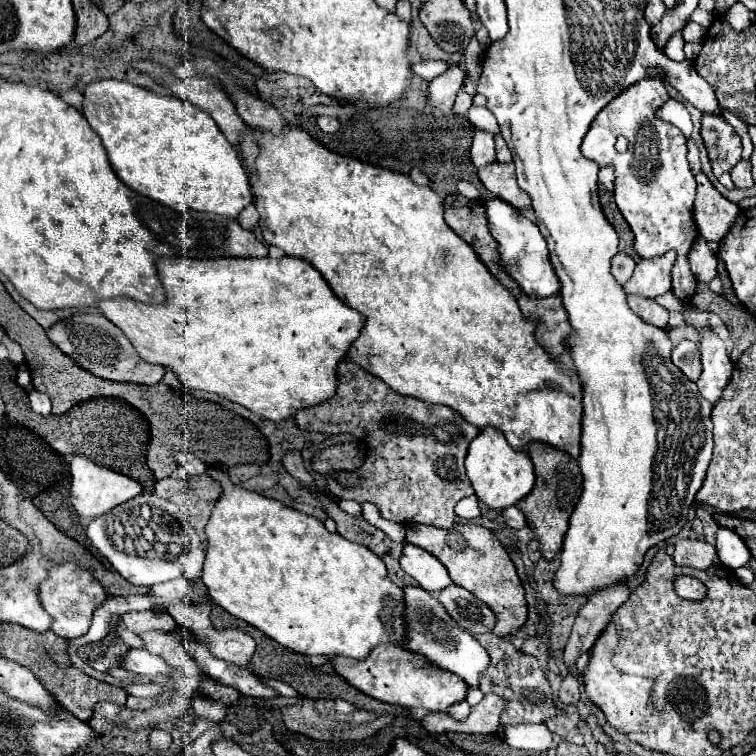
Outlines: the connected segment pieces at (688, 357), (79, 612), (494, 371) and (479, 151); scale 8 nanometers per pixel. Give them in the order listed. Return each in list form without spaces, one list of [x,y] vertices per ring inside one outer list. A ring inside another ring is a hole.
[[[682,339],[674,349],[672,349],[672,363],[690,379],[698,381],[702,363],[700,363],[700,345],[690,339]]]
[[[74,563],[52,565],[48,573],[50,573],[48,579],[40,585],[40,599],[42,599],[44,609],[54,619],[52,631],[64,639],[76,639],[76,637],[86,635],[90,629],[92,613],[100,605],[100,601],[106,599],[106,591],[86,569],[80,569]]]
[[[296,125],[284,127],[280,135],[272,135],[272,131],[268,131],[268,129],[252,129],[252,133],[244,135],[238,143],[242,149],[244,167],[250,175],[254,207],[260,215],[262,239],[268,245],[280,247],[282,251],[286,251],[286,255],[294,255],[294,257],[302,257],[302,259],[310,261],[322,273],[322,277],[328,281],[334,295],[338,299],[342,299],[350,309],[354,309],[366,317],[366,323],[360,331],[360,337],[352,343],[350,353],[346,355],[350,361],[356,361],[356,365],[364,367],[368,373],[382,379],[396,393],[418,397],[428,403],[448,405],[480,429],[486,425],[500,429],[514,449],[524,449],[530,441],[546,441],[552,447],[568,451],[574,459],[580,455],[582,389],[580,389],[578,375],[570,369],[566,371],[564,367],[560,367],[558,361],[548,359],[544,355],[544,349],[534,341],[536,327],[534,327],[534,323],[526,323],[522,319],[520,309],[516,307],[516,299],[512,299],[512,295],[508,295],[508,291],[500,283],[496,283],[496,279],[492,279],[492,275],[488,275],[488,269],[484,265],[480,265],[472,247],[468,247],[468,243],[464,239],[460,239],[446,225],[442,197],[438,197],[430,187],[416,185],[410,179],[410,175],[404,175],[398,171],[388,171],[384,167],[374,167],[370,163],[362,163],[358,159],[338,155],[338,153],[326,149],[322,143],[318,143],[314,137],[310,137],[302,127],[296,127]]]
[[[474,129],[474,159],[472,159],[472,165],[476,169],[480,169],[480,167],[484,167],[486,163],[492,163],[492,161],[496,161],[492,133],[484,133],[480,129]]]

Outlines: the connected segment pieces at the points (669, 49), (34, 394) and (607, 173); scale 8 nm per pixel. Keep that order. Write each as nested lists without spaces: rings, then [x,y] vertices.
[[[676,33],[668,39],[666,47],[664,47],[664,53],[672,59],[672,61],[686,61],[686,55],[684,55],[684,39],[682,39],[682,33]]]
[[[30,391],[30,405],[36,413],[40,415],[48,415],[52,411],[52,405],[50,405],[50,399],[48,395],[44,393],[38,393],[38,391]]]
[[[602,167],[600,169],[600,185],[606,189],[606,191],[612,191],[614,189],[614,169],[612,167]]]

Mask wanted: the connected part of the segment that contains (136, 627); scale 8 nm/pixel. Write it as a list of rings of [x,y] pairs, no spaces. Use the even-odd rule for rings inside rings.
[[[132,611],[122,617],[122,625],[124,629],[140,635],[146,631],[172,631],[176,621],[164,611]]]

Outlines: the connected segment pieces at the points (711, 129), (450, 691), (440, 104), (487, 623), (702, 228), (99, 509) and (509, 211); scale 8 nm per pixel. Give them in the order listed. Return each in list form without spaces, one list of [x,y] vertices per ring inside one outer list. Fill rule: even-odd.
[[[716,115],[702,117],[702,139],[708,149],[712,171],[716,177],[732,171],[742,159],[742,143],[728,121]]]
[[[378,645],[370,651],[368,659],[350,659],[350,657],[332,657],[334,671],[344,677],[352,687],[362,693],[406,709],[426,709],[426,711],[448,711],[450,705],[460,703],[468,695],[468,685],[454,673],[442,671],[426,663],[422,655],[410,653],[394,645]]]
[[[450,65],[446,73],[432,79],[430,81],[430,105],[448,115],[454,105],[456,93],[464,83],[464,77],[466,77],[464,69],[460,69],[458,65]]]
[[[452,583],[442,589],[438,593],[438,601],[446,607],[452,619],[470,633],[488,633],[496,625],[496,615],[492,609],[460,585]]]
[[[702,171],[696,175],[696,183],[698,183],[694,201],[696,227],[708,243],[720,243],[720,239],[724,239],[726,231],[736,221],[740,209],[738,205],[724,199]]]
[[[74,457],[70,461],[70,475],[72,475],[70,503],[80,517],[88,517],[88,519],[96,519],[100,515],[106,515],[110,509],[114,509],[116,505],[140,495],[140,491],[142,491],[138,481],[134,481],[122,473],[116,473],[108,467],[96,465],[94,461],[90,461],[86,457]]]
[[[502,199],[484,201],[484,207],[486,207],[488,229],[498,243],[498,255],[500,255],[502,269],[520,285],[520,289],[528,297],[548,297],[548,295],[558,293],[560,283],[552,271],[552,265],[548,263],[546,239],[540,235],[538,227],[530,219],[522,217],[512,205],[508,205]]]

